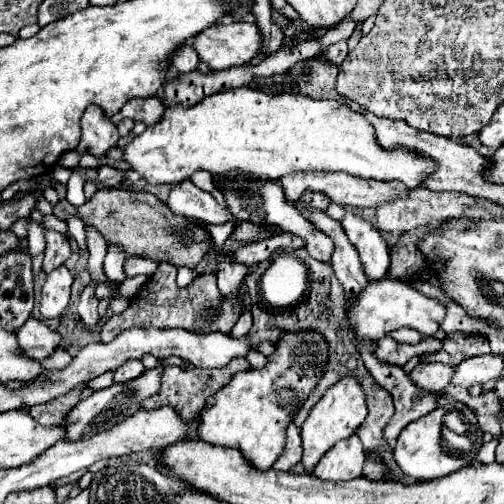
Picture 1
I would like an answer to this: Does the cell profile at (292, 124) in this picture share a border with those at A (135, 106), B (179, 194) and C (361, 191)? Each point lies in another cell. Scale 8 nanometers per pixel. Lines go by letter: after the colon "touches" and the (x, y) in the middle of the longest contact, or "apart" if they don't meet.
A: touches (160, 118)
B: touches (180, 182)
C: touches (350, 175)

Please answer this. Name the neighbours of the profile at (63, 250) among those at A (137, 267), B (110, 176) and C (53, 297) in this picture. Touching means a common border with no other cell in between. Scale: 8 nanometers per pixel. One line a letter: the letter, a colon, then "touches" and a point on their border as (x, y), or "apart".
A: apart
B: apart
C: touches (55, 269)

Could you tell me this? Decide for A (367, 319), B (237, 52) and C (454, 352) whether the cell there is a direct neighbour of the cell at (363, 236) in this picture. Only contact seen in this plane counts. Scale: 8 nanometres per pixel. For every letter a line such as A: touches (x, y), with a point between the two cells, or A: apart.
A: touches (377, 280)
B: apart
C: apart

